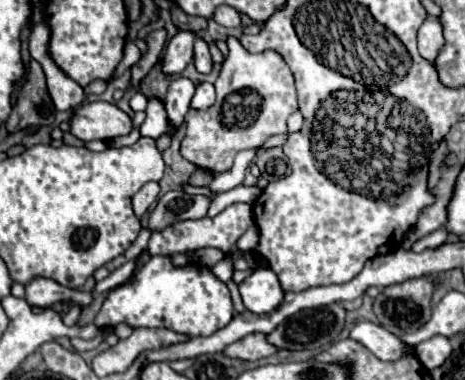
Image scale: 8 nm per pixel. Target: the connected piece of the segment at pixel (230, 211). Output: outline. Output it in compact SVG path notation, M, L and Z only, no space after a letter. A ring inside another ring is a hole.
M235 203L235 205L227 207L225 211L221 211L215 217L187 219L187 221L179 221L175 225L169 225L163 231L155 231L151 235L151 239L149 239L149 247L147 249L149 249L151 255L163 255L163 257L171 257L175 253L193 253L193 251L203 249L203 247L217 247L223 253L229 253L235 247L235 241L251 225L253 225L251 205L249 203Z

